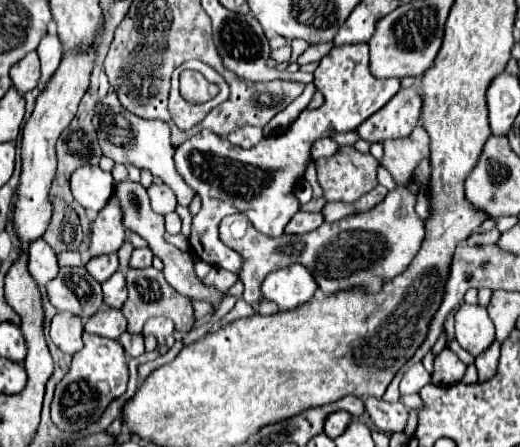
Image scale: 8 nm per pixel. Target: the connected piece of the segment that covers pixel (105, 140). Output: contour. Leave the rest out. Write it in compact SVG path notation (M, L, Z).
M109 92L103 100L99 100L95 104L93 124L95 124L97 136L99 136L99 146L105 156L109 156L113 162L147 168L153 176L161 176L161 180L175 192L177 202L183 206L189 206L193 192L191 192L191 188L187 188L187 184L175 172L173 146L169 140L169 126L163 120L145 120L145 118L139 118L139 116L127 112L121 106L117 94Z

